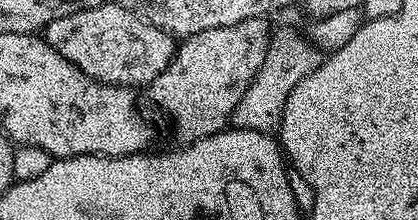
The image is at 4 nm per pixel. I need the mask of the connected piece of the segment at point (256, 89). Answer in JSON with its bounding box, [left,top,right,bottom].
[230,27,321,132]

